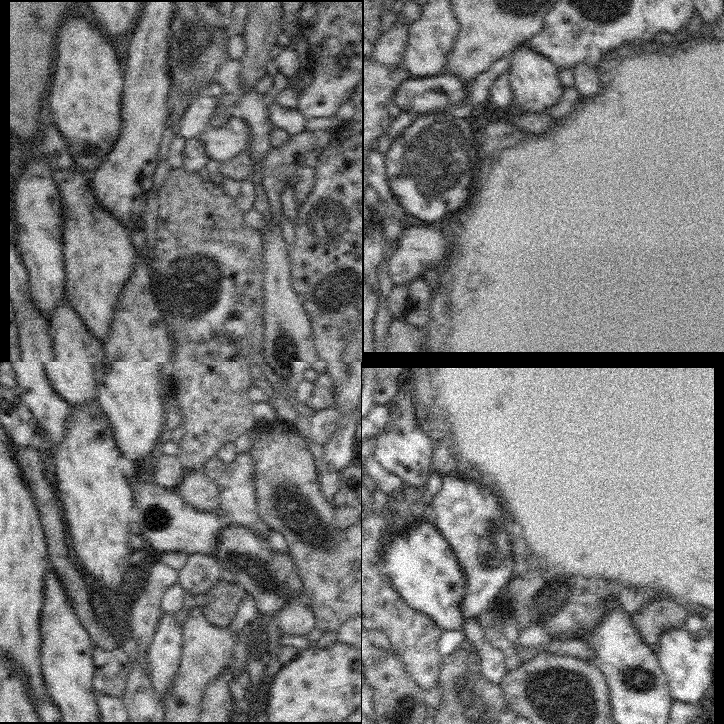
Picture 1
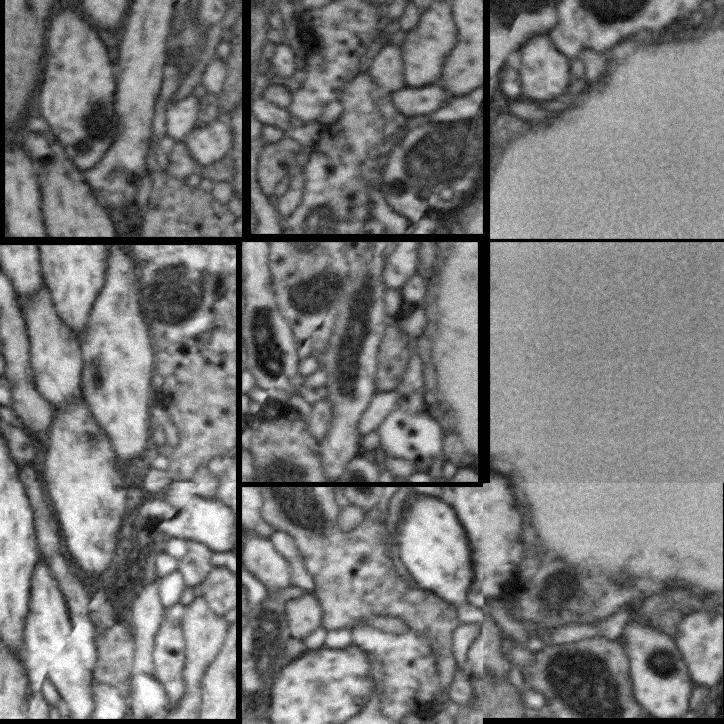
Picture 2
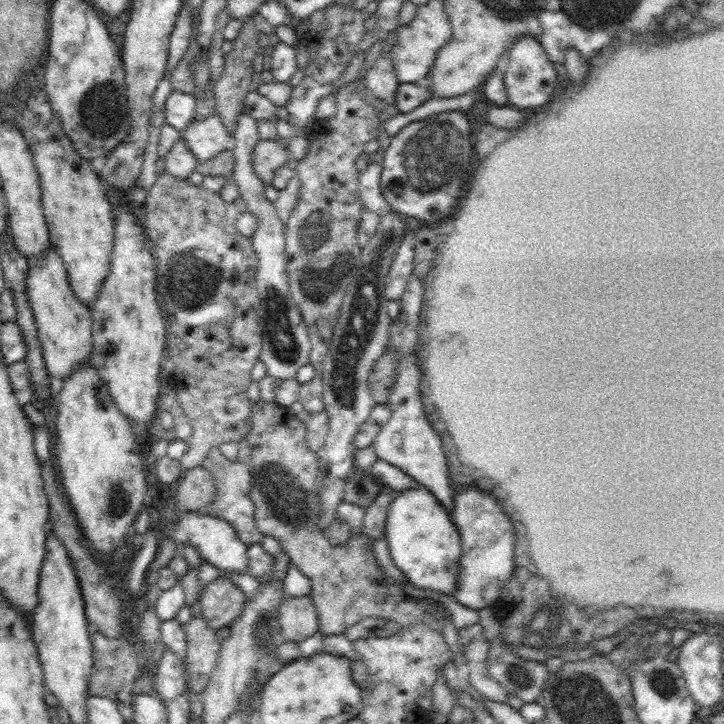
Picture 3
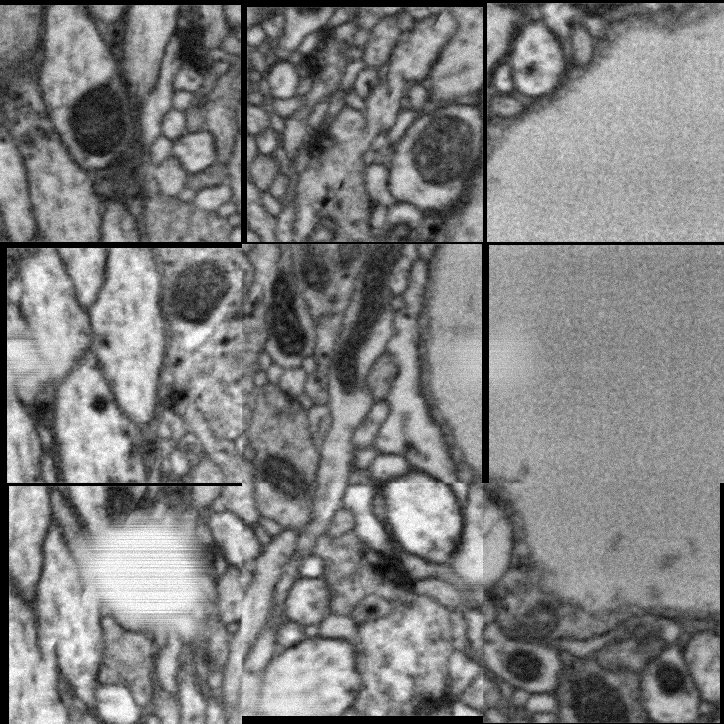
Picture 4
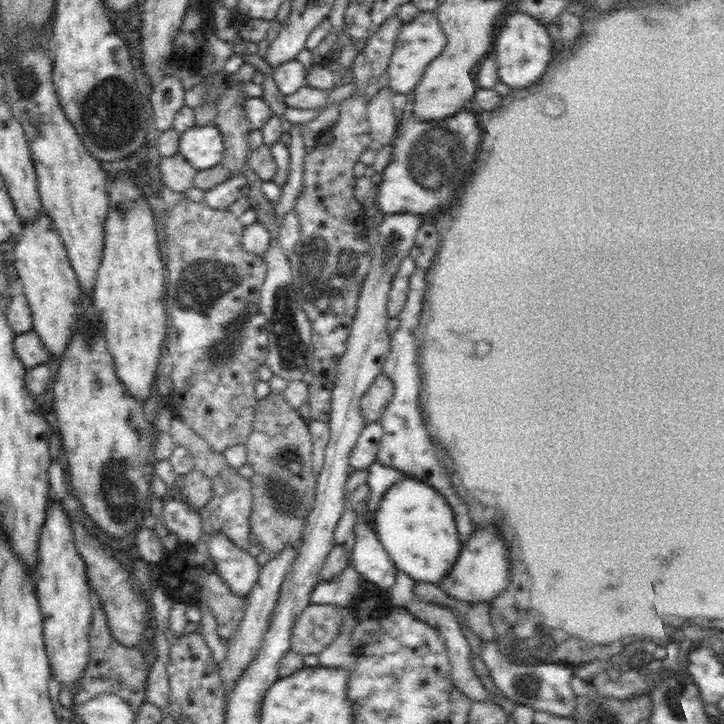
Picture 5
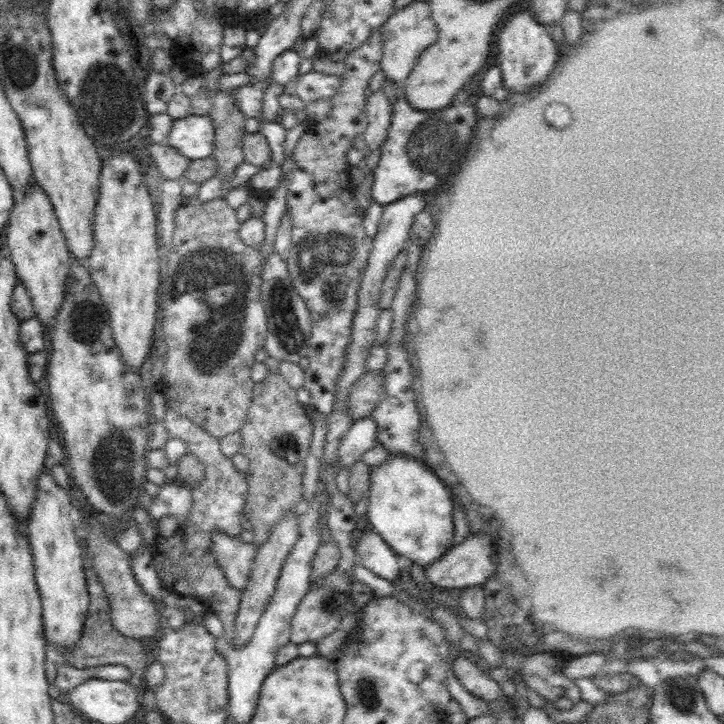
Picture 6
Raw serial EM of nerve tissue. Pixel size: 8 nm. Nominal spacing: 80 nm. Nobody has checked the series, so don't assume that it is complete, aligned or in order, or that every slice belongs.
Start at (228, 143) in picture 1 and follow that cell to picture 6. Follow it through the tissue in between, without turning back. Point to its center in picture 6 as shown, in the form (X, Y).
(193, 136)

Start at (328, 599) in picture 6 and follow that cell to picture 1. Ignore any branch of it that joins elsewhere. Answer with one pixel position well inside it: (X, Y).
(297, 620)

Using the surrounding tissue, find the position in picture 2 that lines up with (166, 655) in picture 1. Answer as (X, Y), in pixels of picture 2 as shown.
(168, 643)

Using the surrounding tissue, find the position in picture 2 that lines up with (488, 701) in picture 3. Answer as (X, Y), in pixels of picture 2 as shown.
(493, 685)

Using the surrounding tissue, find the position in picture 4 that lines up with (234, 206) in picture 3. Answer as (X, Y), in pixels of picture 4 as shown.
(227, 220)

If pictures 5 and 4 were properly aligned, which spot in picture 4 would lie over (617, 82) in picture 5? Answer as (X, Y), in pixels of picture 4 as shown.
(630, 86)

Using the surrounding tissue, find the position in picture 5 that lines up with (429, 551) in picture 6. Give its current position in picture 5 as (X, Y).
(433, 562)

